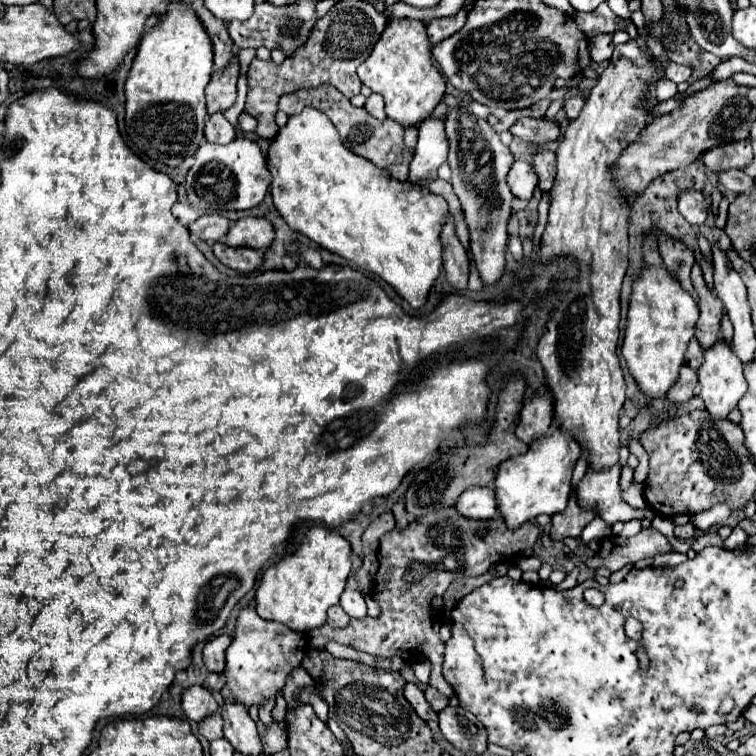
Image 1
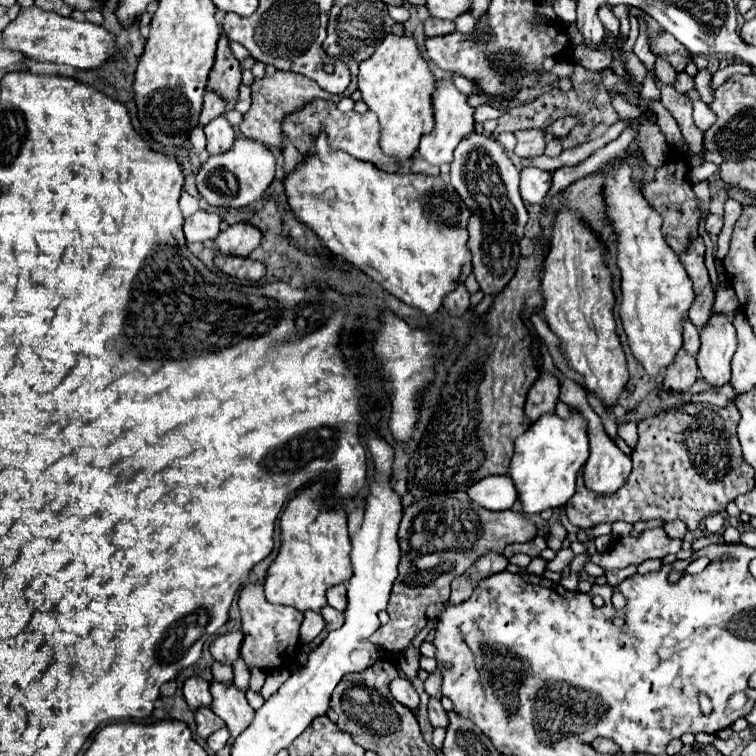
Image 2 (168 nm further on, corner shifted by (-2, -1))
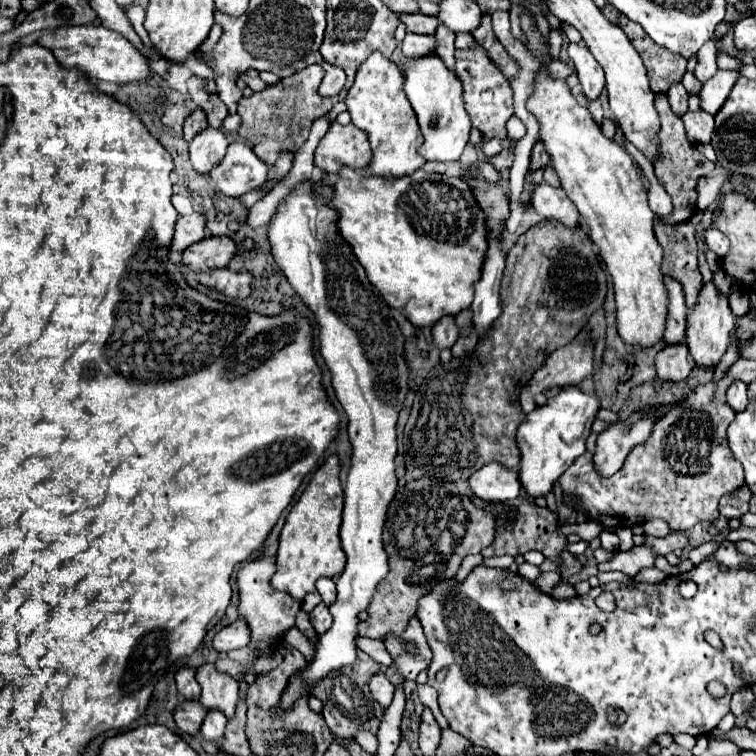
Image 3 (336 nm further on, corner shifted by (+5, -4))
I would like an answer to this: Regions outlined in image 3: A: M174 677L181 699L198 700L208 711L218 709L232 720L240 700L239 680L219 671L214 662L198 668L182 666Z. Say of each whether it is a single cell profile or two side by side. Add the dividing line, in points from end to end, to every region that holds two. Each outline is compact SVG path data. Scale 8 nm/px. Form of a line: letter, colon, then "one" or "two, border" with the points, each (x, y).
A: two, border (196, 668), (194, 677), (200, 688), (198, 699)

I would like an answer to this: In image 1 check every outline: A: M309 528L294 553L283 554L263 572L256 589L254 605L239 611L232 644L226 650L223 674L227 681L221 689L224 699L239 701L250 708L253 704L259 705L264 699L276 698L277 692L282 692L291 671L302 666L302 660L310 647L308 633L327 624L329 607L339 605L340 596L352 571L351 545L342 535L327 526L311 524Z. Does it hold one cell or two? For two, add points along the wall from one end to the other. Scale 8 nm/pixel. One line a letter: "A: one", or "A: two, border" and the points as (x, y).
A: two, border (254, 605), (255, 610), (264, 618), (277, 620), (287, 627), (307, 633)

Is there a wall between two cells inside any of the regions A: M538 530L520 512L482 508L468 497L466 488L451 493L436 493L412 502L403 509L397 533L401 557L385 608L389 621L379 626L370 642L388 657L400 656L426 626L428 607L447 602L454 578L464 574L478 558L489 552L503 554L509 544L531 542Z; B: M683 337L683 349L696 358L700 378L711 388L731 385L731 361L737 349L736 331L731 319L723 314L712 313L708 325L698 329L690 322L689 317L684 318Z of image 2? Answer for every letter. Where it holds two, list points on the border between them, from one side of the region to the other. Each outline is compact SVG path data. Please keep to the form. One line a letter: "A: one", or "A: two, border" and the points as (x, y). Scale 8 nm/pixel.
A: one
B: two, border (699, 329), (700, 344), (695, 356)

